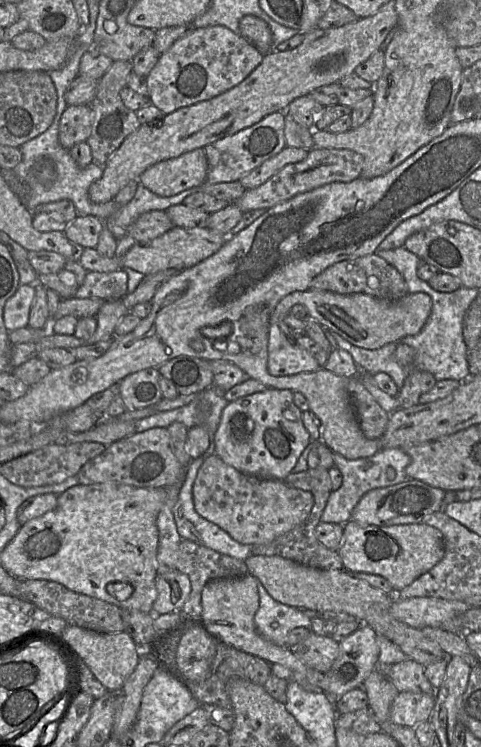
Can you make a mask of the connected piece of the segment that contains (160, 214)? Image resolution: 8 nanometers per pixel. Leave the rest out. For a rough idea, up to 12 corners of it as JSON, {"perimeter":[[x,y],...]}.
{"perimeter":[[166,211],[141,214],[128,228],[146,243],[174,227]]}

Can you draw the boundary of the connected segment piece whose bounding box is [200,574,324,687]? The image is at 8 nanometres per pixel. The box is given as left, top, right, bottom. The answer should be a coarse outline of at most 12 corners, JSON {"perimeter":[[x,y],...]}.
{"perimeter":[[258,579],[209,581],[201,593],[220,643],[280,664],[319,687],[324,673],[263,638],[254,617]]}

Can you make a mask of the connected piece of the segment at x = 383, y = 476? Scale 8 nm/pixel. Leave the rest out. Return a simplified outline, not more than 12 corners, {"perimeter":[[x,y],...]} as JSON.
{"perimeter":[[401,448],[348,460],[320,521],[341,525],[367,492],[406,481]]}

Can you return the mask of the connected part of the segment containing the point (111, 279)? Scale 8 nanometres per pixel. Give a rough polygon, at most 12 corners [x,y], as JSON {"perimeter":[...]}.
{"perimeter":[[125,271],[87,272],[74,298],[122,300]]}

